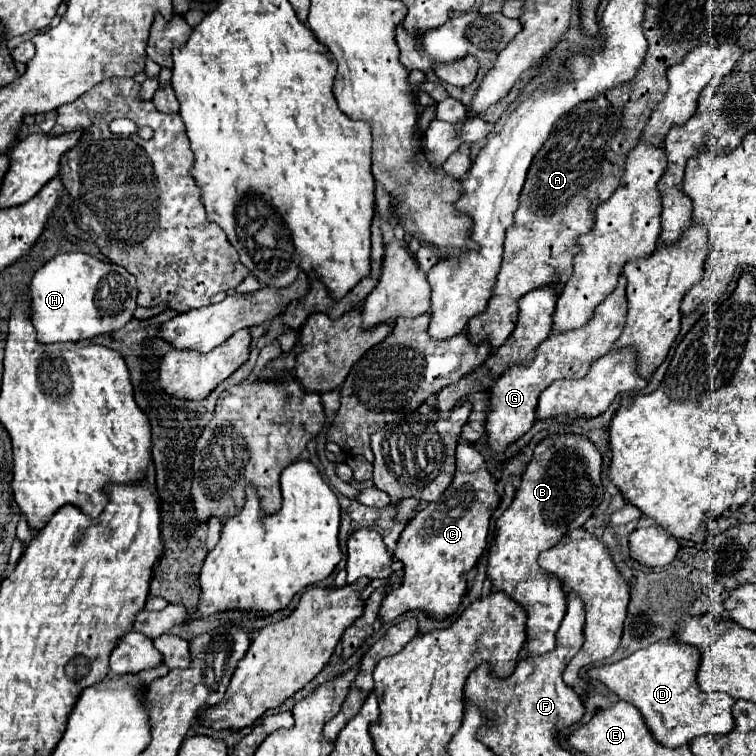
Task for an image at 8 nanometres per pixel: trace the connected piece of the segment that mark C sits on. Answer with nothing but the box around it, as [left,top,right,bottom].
[378,444,500,622]

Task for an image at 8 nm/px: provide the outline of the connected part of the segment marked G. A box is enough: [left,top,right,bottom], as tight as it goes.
[486,274,628,452]

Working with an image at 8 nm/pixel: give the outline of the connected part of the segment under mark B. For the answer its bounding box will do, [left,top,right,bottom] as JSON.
[486,436,602,656]

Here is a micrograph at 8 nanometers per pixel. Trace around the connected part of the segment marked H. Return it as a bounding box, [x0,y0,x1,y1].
[30,252,136,344]

